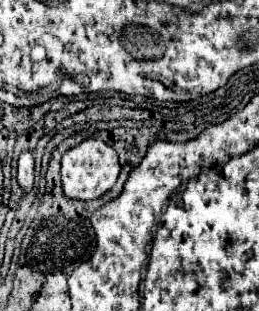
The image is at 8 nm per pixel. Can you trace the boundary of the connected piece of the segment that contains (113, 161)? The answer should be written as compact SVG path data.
M86 139L80 145L72 147L62 157L62 189L68 199L80 199L80 201L92 201L110 191L118 179L120 163L118 155L112 147L108 147L100 139Z

